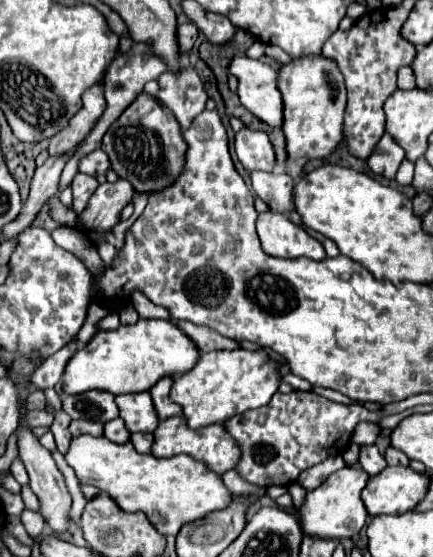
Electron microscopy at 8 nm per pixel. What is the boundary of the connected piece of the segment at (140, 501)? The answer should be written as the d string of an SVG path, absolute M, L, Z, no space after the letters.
M80 436L72 438L66 462L74 468L80 482L110 494L126 512L142 510L152 526L164 536L176 536L184 524L200 520L210 512L224 510L234 500L234 494L224 486L222 476L188 454L156 458L154 454L136 452L132 442L116 444L106 436Z

